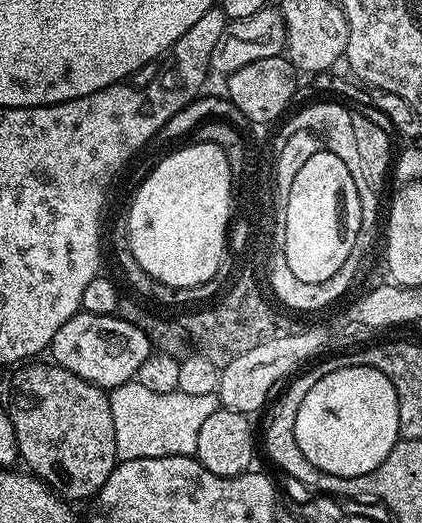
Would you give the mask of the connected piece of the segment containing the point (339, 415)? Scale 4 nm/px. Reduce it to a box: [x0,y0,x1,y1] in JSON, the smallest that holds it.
[294,366,400,477]

